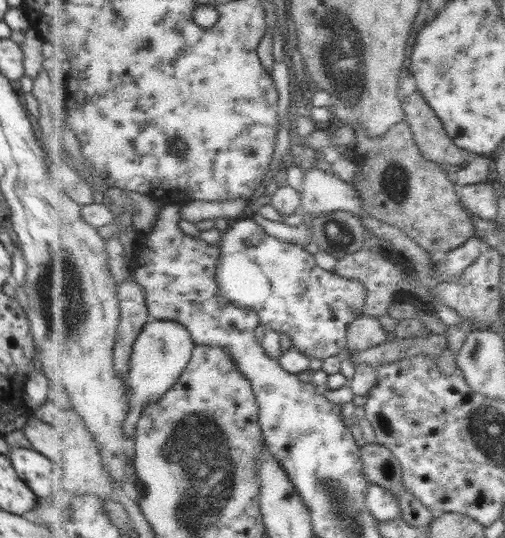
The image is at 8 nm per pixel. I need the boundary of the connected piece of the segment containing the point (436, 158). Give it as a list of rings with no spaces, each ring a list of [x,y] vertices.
[[[417,89],[408,95],[403,106],[424,157],[440,164],[450,162],[450,167],[451,164],[456,164],[456,170],[461,168],[458,162],[454,162],[454,158],[458,158],[458,154],[462,152],[461,146],[454,142],[452,136],[448,136],[440,116],[434,112],[421,91]]]

